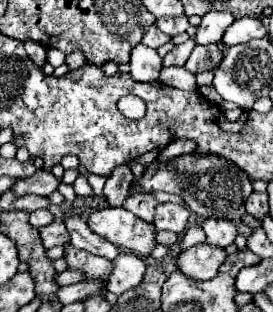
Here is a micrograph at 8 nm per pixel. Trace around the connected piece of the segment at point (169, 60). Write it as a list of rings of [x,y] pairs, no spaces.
[[[190,39],[190,41],[182,43],[182,45],[176,45],[176,47],[164,57],[164,65],[166,65],[166,67],[168,67],[168,65],[184,65],[186,59],[190,57],[194,45],[196,45],[194,39]]]

